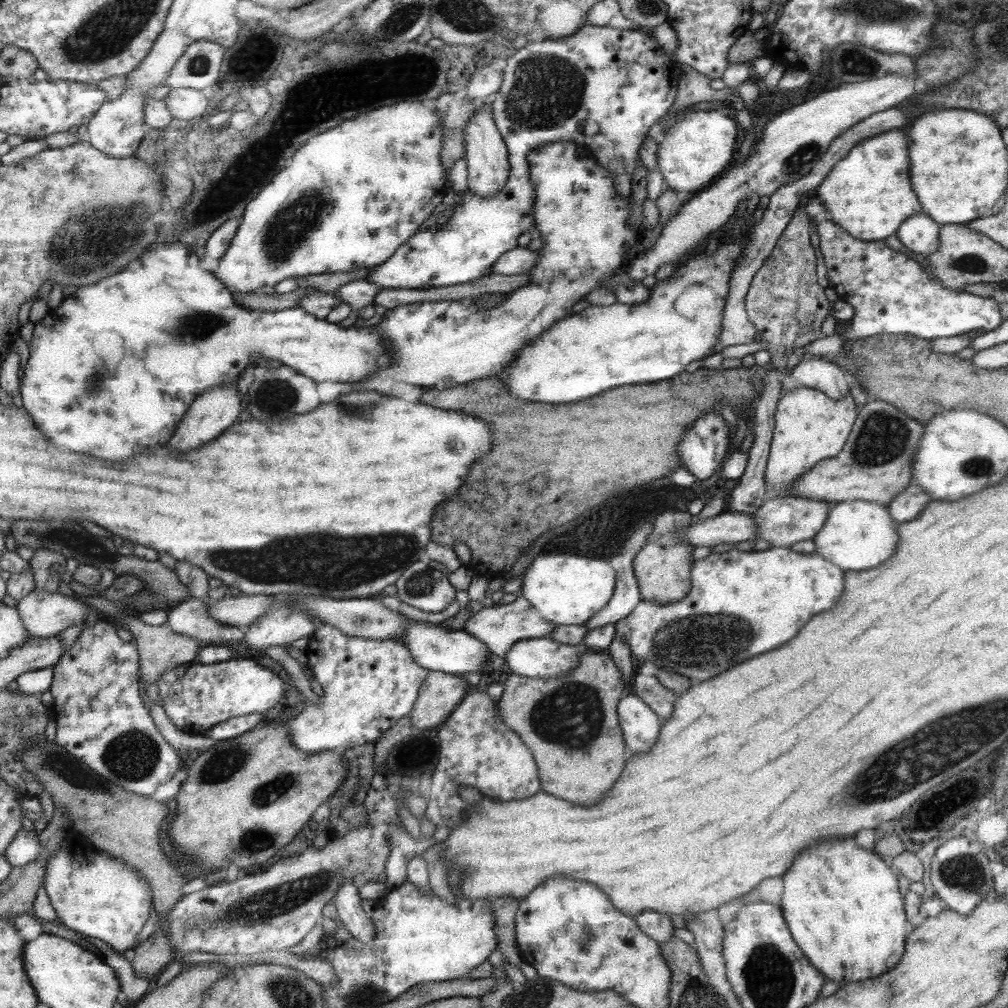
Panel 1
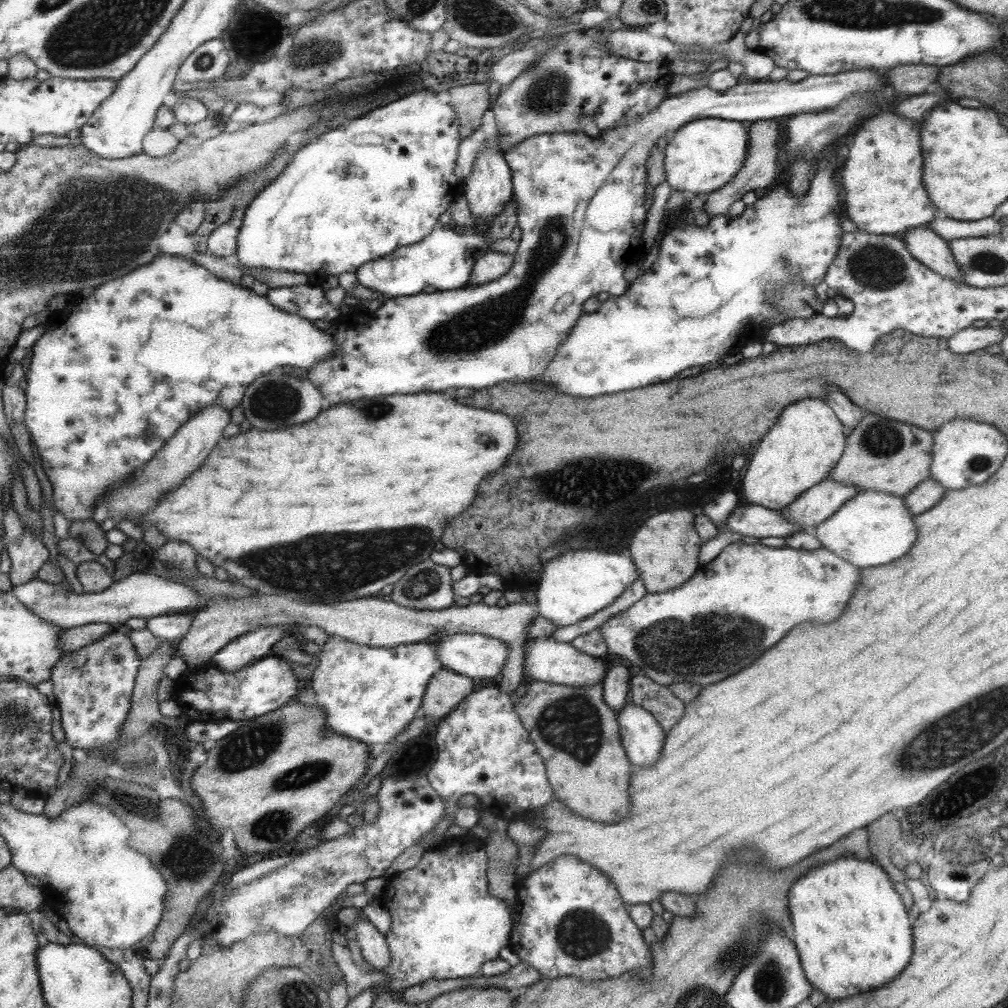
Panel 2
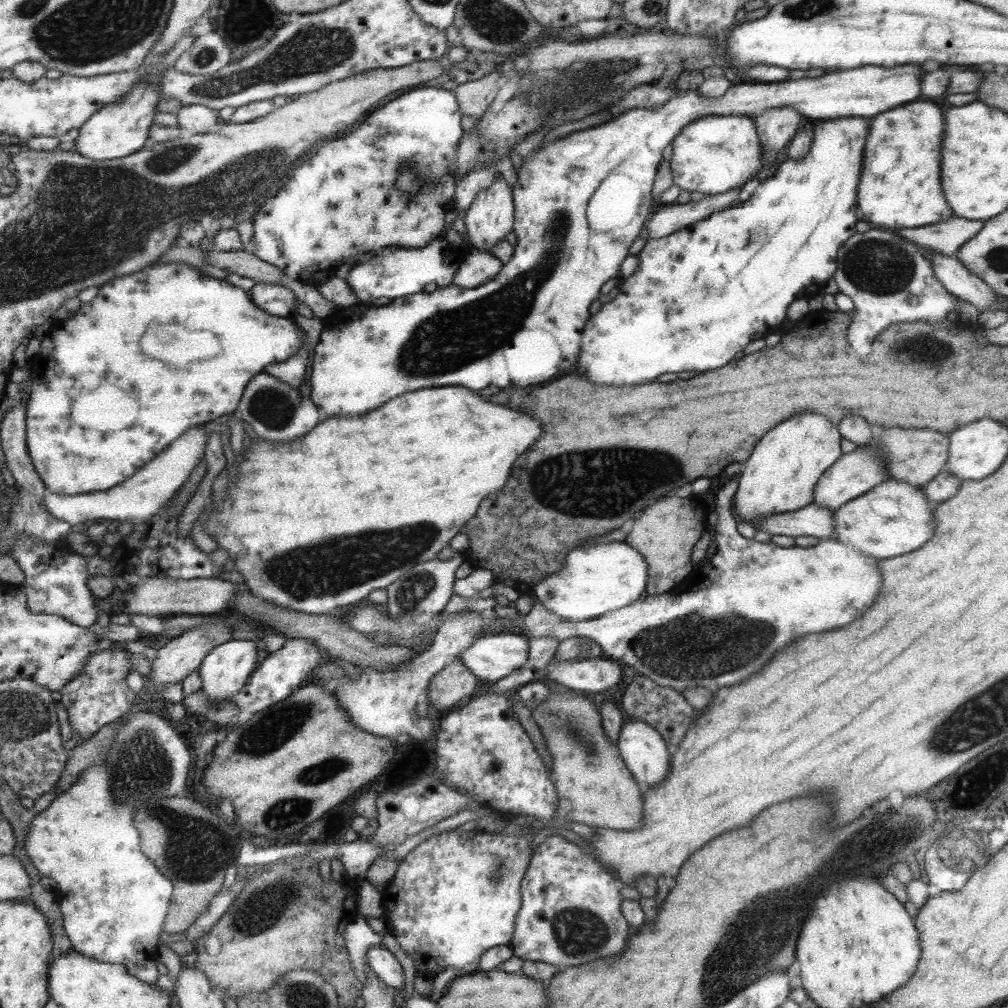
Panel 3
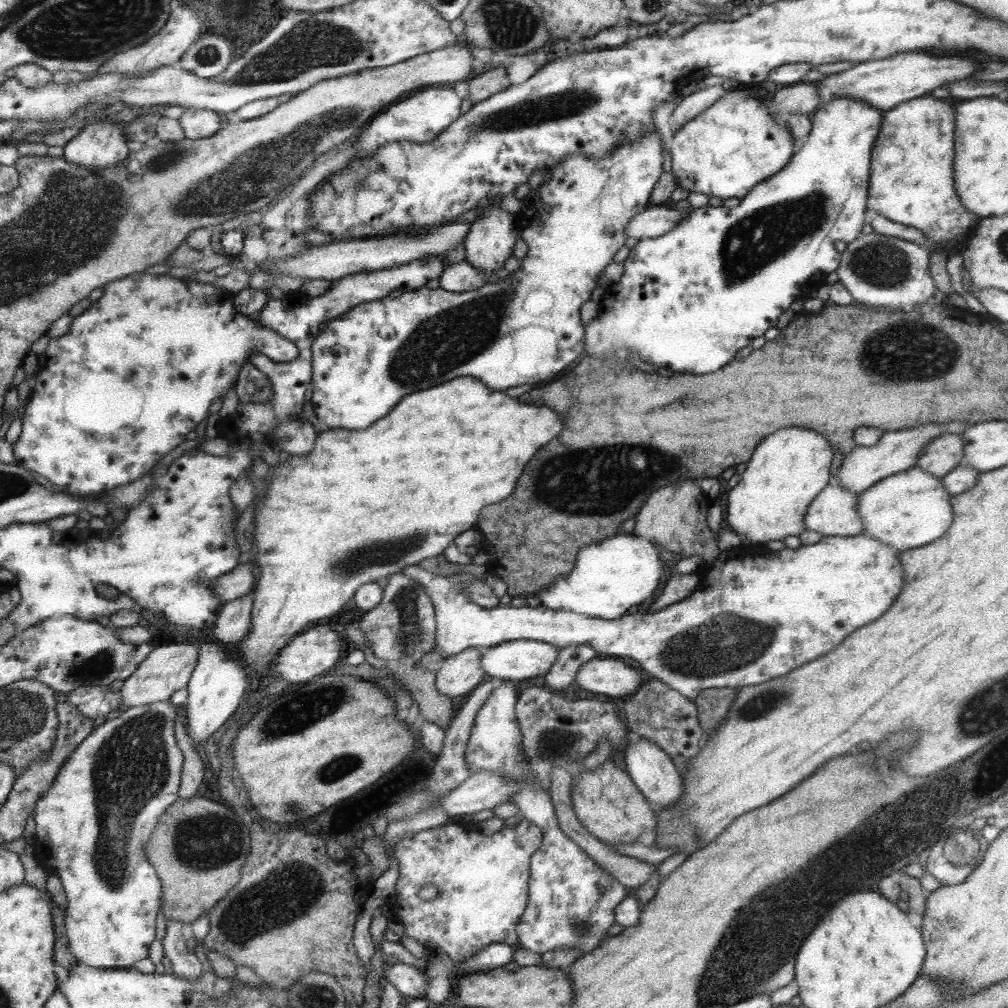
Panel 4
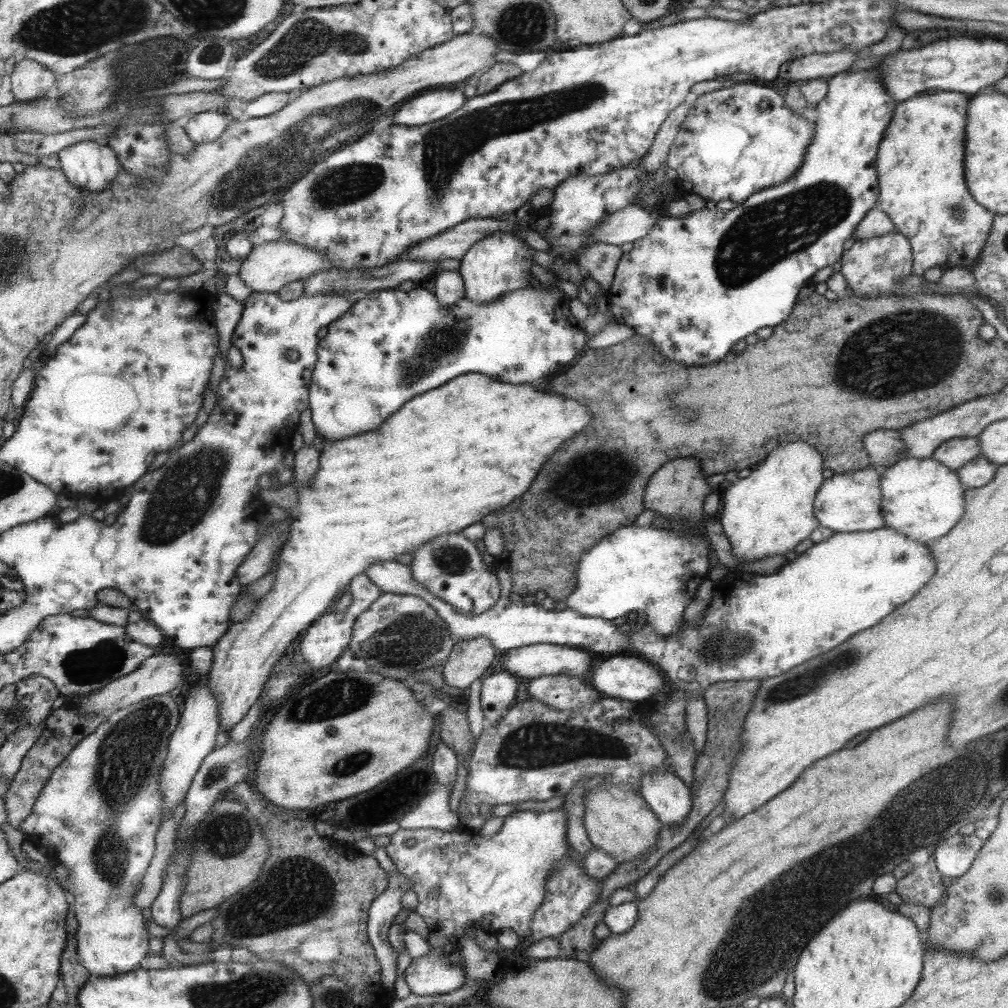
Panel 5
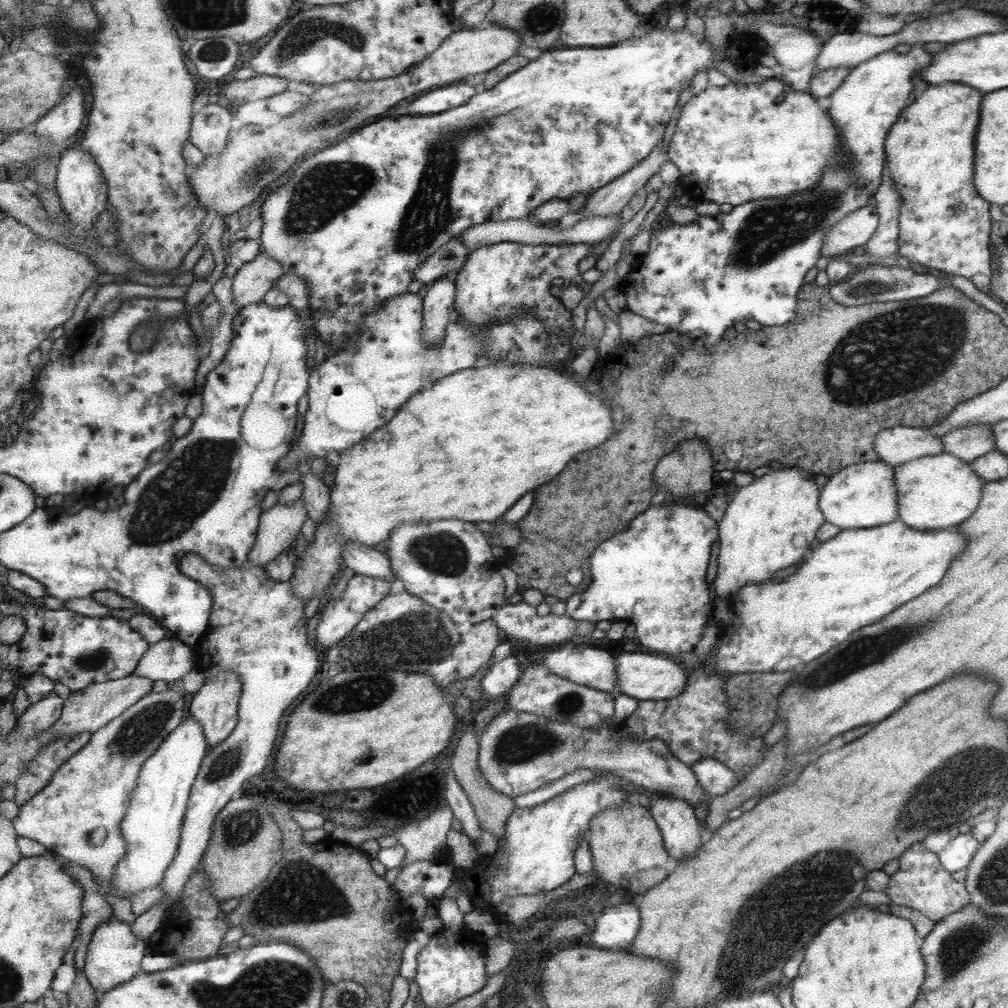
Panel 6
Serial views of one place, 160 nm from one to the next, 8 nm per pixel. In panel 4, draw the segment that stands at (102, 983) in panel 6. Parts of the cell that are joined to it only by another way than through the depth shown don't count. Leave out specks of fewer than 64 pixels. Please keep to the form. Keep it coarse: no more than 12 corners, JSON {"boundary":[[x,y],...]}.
{"boundary":[[170,701],[103,721],[37,803],[80,965],[157,936]]}

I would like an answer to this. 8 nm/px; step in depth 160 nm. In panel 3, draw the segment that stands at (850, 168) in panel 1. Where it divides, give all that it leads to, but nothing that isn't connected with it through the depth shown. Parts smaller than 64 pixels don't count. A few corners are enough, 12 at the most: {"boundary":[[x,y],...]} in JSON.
{"boundary":[[913,101],[868,125],[857,211],[872,228],[953,217],[943,112]]}

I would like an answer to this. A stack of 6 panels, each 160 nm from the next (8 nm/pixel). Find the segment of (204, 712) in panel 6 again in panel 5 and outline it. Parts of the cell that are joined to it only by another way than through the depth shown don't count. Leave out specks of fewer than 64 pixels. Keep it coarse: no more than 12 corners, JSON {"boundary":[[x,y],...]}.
{"boundary":[[465,374],[323,450],[214,646],[220,732],[372,562],[513,505],[591,422]]}

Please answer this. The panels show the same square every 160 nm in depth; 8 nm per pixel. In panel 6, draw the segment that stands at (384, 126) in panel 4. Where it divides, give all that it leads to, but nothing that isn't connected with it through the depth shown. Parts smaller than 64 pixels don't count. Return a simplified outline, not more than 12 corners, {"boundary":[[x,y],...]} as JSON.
{"boundary":[[455,84],[413,99],[409,116],[455,109],[477,92]]}

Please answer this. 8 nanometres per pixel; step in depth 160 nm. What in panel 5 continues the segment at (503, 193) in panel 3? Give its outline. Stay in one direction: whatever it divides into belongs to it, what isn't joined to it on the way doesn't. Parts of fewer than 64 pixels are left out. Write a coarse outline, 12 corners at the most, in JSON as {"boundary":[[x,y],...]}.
{"boundary":[[492,232],[467,249],[464,297],[491,302],[532,286],[531,247]]}

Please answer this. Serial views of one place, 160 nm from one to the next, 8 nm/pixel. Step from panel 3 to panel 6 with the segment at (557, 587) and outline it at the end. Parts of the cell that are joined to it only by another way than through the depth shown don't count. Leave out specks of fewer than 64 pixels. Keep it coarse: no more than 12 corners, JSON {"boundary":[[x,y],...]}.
{"boundary":[[651,505],[593,554],[574,620],[692,652],[711,615],[703,509]]}

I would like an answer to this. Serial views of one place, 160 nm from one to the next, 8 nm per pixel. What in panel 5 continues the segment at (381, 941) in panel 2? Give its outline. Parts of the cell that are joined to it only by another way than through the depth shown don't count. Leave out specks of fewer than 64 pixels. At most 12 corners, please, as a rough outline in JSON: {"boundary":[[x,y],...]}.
{"boundary":[[429,949],[411,961],[404,980],[417,996],[463,986],[464,966],[443,960],[453,953]]}

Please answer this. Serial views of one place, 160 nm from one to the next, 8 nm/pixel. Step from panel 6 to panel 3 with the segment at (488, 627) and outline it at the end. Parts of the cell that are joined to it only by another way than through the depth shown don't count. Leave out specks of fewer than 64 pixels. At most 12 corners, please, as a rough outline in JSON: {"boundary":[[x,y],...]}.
{"boundary":[[456,659],[428,680],[427,706],[458,707],[477,677]]}

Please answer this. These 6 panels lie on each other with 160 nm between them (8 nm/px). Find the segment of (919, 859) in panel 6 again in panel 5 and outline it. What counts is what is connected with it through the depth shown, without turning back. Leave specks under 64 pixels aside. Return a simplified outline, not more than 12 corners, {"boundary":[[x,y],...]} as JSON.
{"boundary":[[933,856],[896,879],[903,903],[928,909],[946,894]]}

